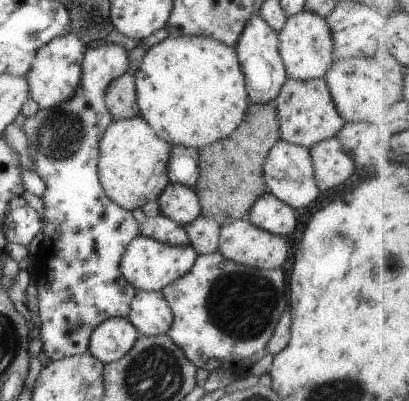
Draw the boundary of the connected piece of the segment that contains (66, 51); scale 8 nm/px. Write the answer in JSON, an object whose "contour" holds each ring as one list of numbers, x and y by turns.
{"contour":[[71,31,53,38,37,50,25,78,29,84,30,97,37,102,40,109,53,108,73,98,77,86,81,84,82,62,86,50,87,47,81,38]]}

